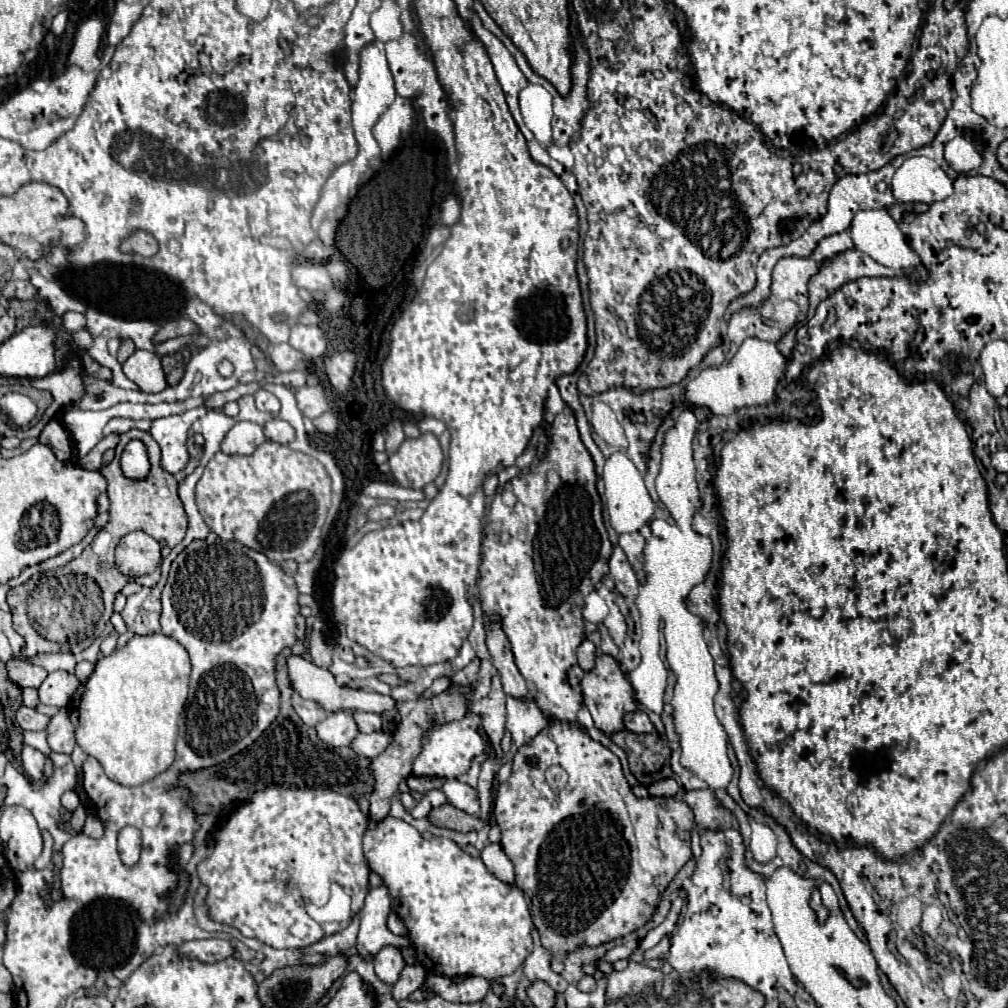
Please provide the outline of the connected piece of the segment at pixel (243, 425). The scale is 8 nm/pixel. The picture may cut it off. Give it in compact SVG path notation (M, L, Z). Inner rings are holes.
M238 422L234 428L224 436L220 450L230 456L248 456L252 454L260 444L264 444L266 436L262 426L254 422Z

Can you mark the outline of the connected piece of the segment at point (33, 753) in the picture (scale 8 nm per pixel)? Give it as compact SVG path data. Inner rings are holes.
M32 746L22 748L22 766L30 776L34 776L34 778L42 776L44 760L46 760L46 756L42 752L38 752L36 748L32 748Z

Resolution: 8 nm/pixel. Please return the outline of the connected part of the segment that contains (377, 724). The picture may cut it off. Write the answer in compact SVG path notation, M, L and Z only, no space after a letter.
M356 710L352 716L354 716L354 720L356 720L360 732L380 732L380 730L382 730L380 714L372 714L372 712L360 712L360 710Z

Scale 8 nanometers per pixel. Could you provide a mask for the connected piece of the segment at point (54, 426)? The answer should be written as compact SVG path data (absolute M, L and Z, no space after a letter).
M50 420L46 424L46 428L40 434L40 444L48 444L54 454L58 456L58 460L72 460L74 454L74 446L70 440L70 434L66 432L66 428L62 426L60 420Z

